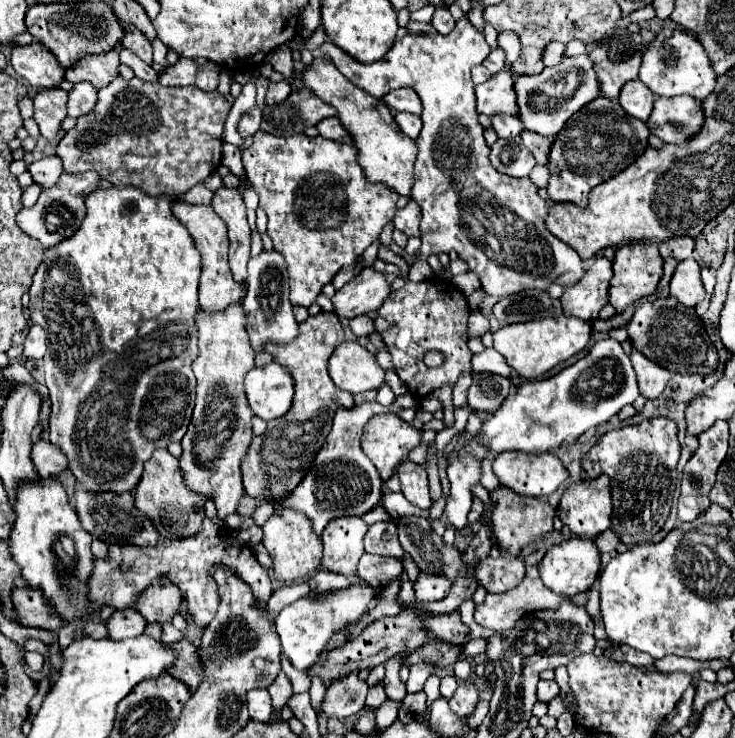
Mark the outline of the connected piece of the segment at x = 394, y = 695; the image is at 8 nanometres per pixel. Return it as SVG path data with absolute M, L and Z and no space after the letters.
M400 653L396 657L392 657L390 661L386 661L386 677L384 677L384 683L386 683L386 695L394 701L404 701L406 697L406 683L398 681L398 671L400 671L400 659L402 655L406 653Z

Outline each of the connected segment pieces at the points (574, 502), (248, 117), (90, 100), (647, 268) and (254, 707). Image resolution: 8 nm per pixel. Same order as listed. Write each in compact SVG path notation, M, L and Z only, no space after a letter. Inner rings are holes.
M608 475L568 485L560 499L558 511L560 521L578 537L594 539L606 531L612 515Z
M256 107L252 113L246 113L240 123L238 123L238 133L242 137L250 137L260 129L260 121L262 121L262 111Z
M76 83L74 89L70 91L68 115L74 119L88 115L96 105L96 95L98 95L98 89L92 87L90 83Z
M638 241L638 243L630 243L624 245L616 251L614 257L614 277L610 281L610 305L616 309L616 313L622 313L624 307L656 293L658 283L664 275L662 271L664 259L658 253L658 247L648 243L648 241Z
M252 689L246 699L246 707L252 719L256 721L268 721L272 717L272 707L270 707L270 695L266 689Z

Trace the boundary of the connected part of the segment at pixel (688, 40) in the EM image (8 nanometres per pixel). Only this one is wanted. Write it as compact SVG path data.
M662 27L658 35L650 41L640 67L640 81L658 97L676 97L676 95L692 95L696 99L706 99L716 87L716 71L712 61L708 59L704 47L696 35L680 29L680 27Z

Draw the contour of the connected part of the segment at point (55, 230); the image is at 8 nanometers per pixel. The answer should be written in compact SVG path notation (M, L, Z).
M88 171L88 173L80 173L80 175L70 175L70 173L62 173L60 181L50 187L44 189L36 201L34 207L24 207L18 215L16 221L20 225L22 231L26 231L30 237L38 239L44 247L52 247L58 241L74 235L86 215L86 207L84 207L84 199L88 197L88 193L92 193L98 187L98 179L100 175L96 171Z

